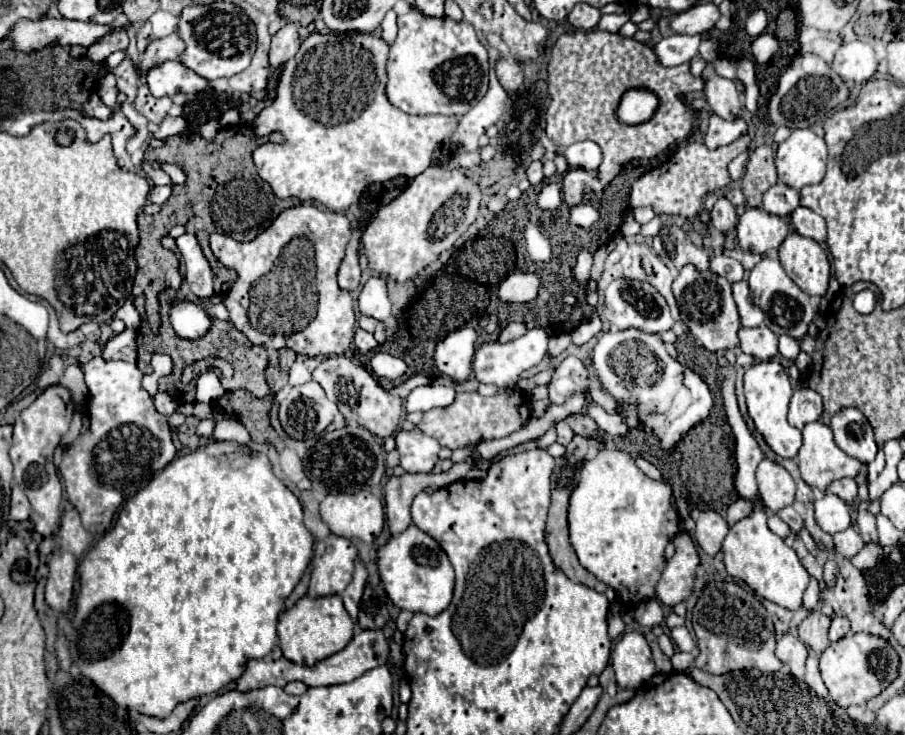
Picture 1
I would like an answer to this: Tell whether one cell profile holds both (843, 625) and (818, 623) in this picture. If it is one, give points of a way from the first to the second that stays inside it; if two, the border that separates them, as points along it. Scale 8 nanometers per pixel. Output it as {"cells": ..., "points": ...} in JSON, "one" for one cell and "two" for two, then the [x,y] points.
{"cells":"two","points":[[830,643],[828,637],[828,629],[832,618]]}

